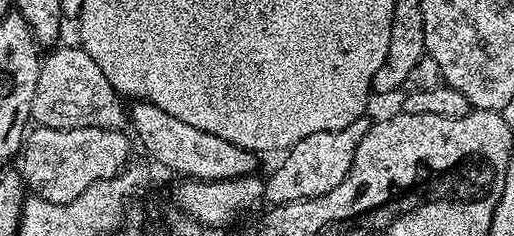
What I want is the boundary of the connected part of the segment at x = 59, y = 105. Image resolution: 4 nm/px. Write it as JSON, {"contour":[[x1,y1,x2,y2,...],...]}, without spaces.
{"contour":[[60,47,49,53,54,55,46,54,41,64,41,85,35,104,36,122,51,129,106,127,115,131,124,128,127,123,127,103,121,92,111,85,107,73,95,65,84,47]]}

